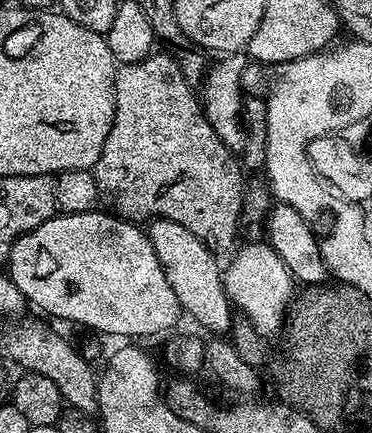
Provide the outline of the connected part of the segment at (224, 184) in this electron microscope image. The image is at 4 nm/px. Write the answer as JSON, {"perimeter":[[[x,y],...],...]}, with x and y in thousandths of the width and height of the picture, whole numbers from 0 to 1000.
{"perimeter":[[[419,118],[414,125],[392,129],[366,148],[333,148],[309,169],[309,286],[293,300],[293,319],[282,319],[282,337],[272,346],[272,365],[258,374],[250,390],[255,425],[266,432],[266,450],[285,460],[290,453],[298,460],[301,476],[296,473],[296,478],[304,483],[306,497],[325,508],[395,513],[409,503],[425,503],[487,513],[487,522],[497,522],[497,531],[530,540],[530,550],[540,550],[559,573],[591,577],[589,573],[616,570],[613,575],[618,575],[634,561],[634,557],[629,559],[632,543],[645,543],[648,536],[642,497],[648,494],[648,457],[653,455],[659,406],[648,395],[645,372],[634,367],[618,344],[597,333],[583,309],[575,307],[573,291],[556,279],[538,224],[530,219],[527,206],[524,212],[513,206],[522,203],[516,187],[497,180],[478,136],[446,118],[438,118],[441,122],[425,120]]]}

